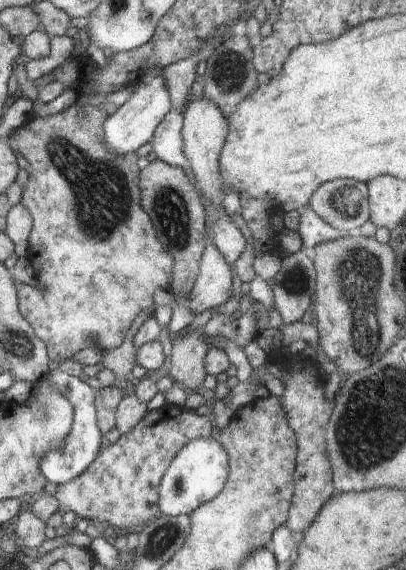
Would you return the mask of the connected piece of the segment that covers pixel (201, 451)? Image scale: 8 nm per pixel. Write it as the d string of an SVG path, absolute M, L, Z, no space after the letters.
M211 435L186 443L172 459L159 483L159 514L176 517L190 515L197 507L214 499L222 491L229 473L228 453Z

